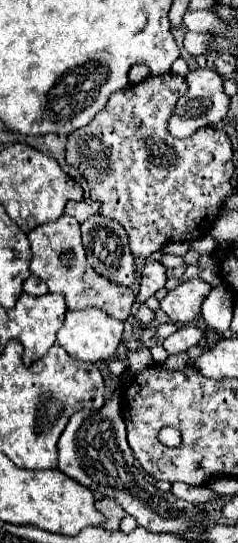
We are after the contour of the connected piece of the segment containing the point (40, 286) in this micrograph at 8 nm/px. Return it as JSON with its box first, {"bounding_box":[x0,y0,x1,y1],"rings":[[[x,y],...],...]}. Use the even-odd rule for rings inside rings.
{"bounding_box":[25,275,47,297],"rings":[[[31,275],[31,277],[25,279],[25,293],[33,295],[33,297],[39,297],[39,295],[45,295],[47,289],[45,289],[45,283],[41,279],[37,279],[37,277]]]}

